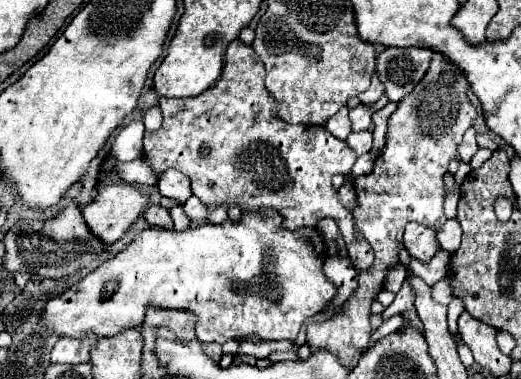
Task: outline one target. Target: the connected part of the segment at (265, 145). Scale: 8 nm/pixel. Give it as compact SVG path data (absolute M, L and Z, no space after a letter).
M233 40L227 46L225 66L221 78L195 98L161 98L163 124L157 132L145 134L145 158L157 174L175 168L191 180L191 192L207 208L215 210L219 206L239 204L243 212L261 212L263 208L275 210L283 216L283 228L297 230L303 226L315 228L319 220L331 216L339 222L339 230L345 238L349 258L361 270L369 268L373 262L373 252L367 242L355 240L355 224L349 210L337 200L337 190L331 184L333 174L347 174L355 164L357 156L345 148L343 140L337 140L325 126L307 126L307 124L287 124L275 116L279 102L265 88L265 68L255 50L241 42Z

